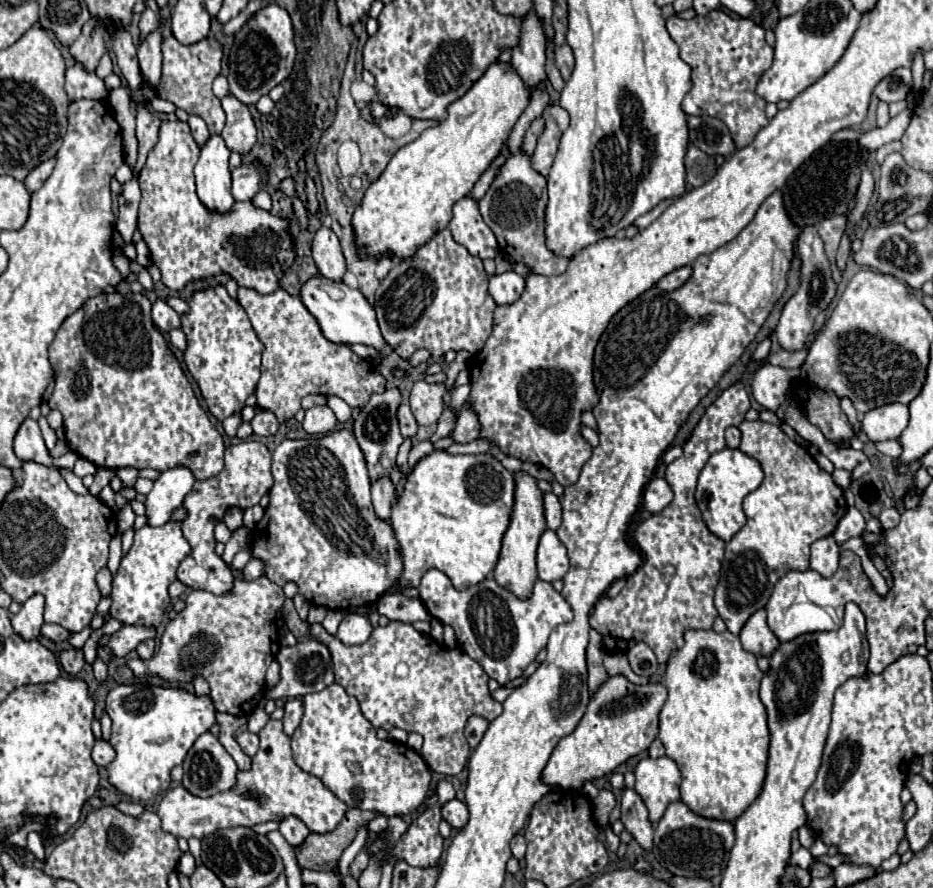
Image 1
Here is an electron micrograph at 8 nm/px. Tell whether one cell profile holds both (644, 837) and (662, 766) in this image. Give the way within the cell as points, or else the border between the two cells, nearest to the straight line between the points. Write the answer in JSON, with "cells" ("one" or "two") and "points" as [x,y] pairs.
{"cells":"two","points":[[634,788],[643,800],[643,803],[645,803],[645,807],[648,809],[649,821],[654,826]]}

